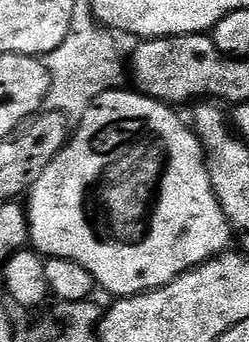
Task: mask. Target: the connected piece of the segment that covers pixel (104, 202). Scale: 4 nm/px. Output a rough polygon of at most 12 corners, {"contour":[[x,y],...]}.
{"contour":[[99,97],[24,206],[141,295],[232,243],[173,106]]}

